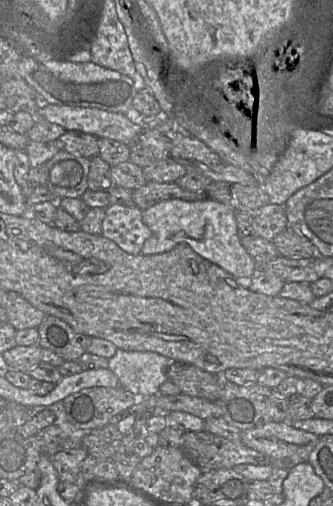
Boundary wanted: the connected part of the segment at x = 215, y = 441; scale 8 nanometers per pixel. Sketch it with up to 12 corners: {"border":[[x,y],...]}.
{"border":[[207,431],[180,449],[202,472],[272,465],[267,455]]}

